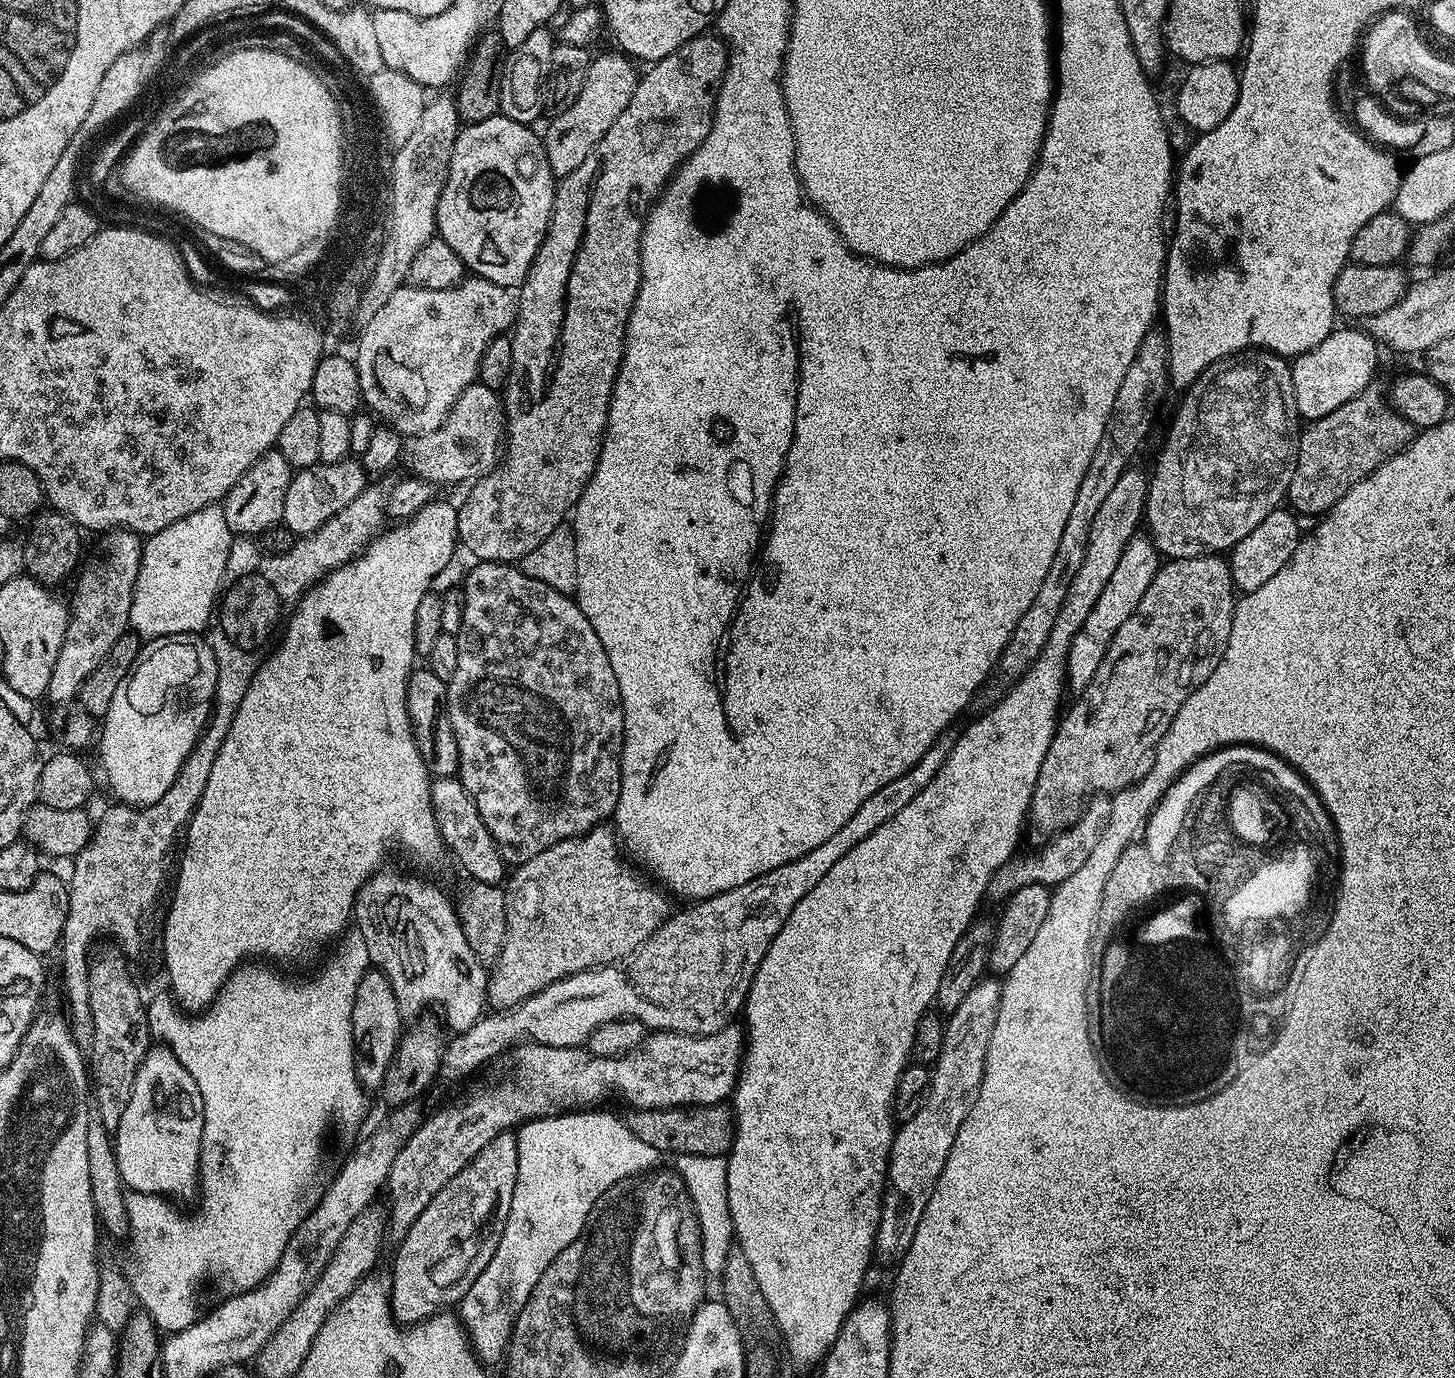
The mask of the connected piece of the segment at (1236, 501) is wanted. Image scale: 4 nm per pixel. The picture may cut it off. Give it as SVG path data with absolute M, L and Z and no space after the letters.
M1249 350L1237 352L1211 364L1201 376L1183 393L1184 401L1176 410L1176 417L1164 436L1156 469L1151 469L1148 481L1148 504L1144 507L1147 535L1156 546L1161 557L1168 560L1215 556L1227 553L1235 544L1242 542L1266 514L1285 503L1286 486L1236 486L1228 484L1228 388L1236 402L1244 402L1244 394L1260 394L1262 390L1246 388L1278 388L1278 400L1272 402L1272 412L1299 412L1295 405L1292 364L1285 357L1272 352Z

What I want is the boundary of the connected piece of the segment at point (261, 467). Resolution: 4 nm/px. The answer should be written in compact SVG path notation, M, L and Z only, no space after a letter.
M278 450L262 454L222 501L222 507L226 514L226 526L240 538L256 538L283 521L282 506L286 502L286 490L290 486L294 475L294 469L286 458Z

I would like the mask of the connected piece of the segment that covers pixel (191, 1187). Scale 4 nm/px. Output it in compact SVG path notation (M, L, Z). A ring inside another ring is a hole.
M154 1046L149 1049L140 1063L135 1075L134 1090L130 1103L122 1114L122 1122L118 1122L118 1130L114 1134L116 1140L116 1160L114 1166L120 1171L125 1185L131 1191L145 1192L151 1196L188 1196L197 1191L200 1175L200 1147L202 1146L202 1122L204 1107L201 1092L193 1075L180 1062L177 1056L166 1046Z

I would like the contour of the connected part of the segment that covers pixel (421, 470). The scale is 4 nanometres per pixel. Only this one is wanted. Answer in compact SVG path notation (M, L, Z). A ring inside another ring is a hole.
M479 382L471 384L460 395L458 402L454 402L450 414L438 430L411 441L412 449L406 452L406 460L408 456L408 464L412 467L409 468L411 475L437 486L460 484L463 480L475 482L481 476L487 476L498 463L502 437L506 432L504 418L501 393Z

